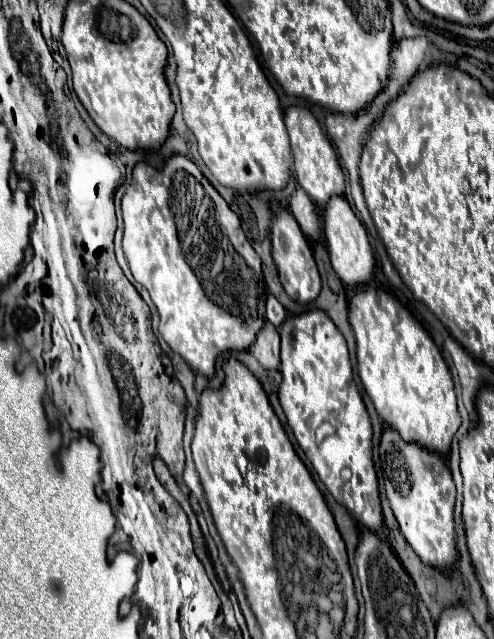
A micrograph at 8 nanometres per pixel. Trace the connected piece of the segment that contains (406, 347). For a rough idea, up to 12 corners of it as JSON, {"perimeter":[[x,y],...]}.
{"perimeter":[[390,295],[350,299],[358,373],[406,443],[448,455],[450,369]]}

